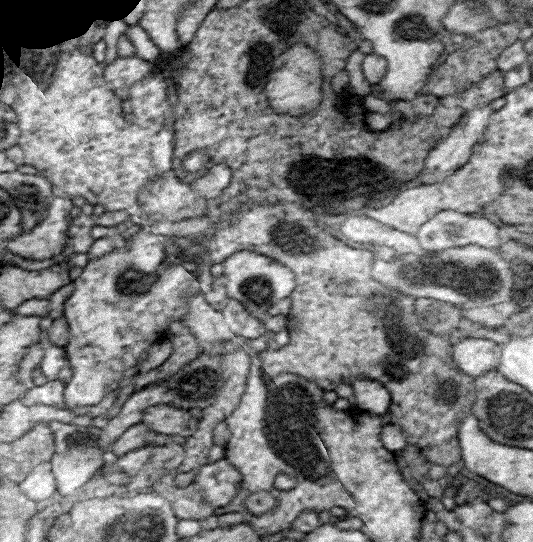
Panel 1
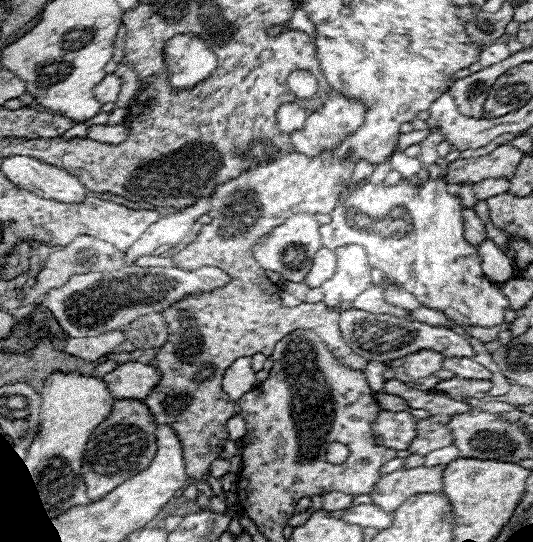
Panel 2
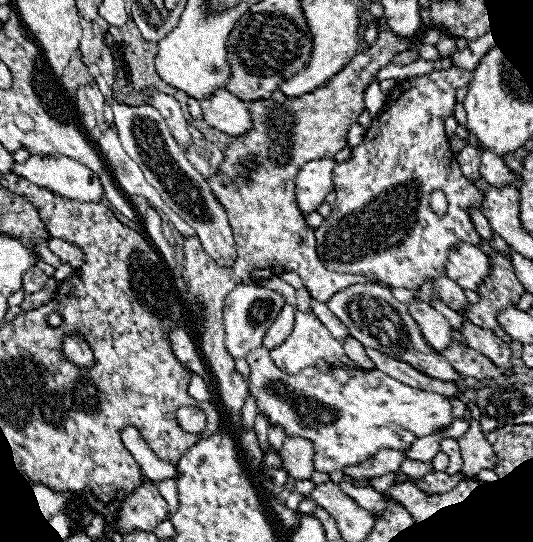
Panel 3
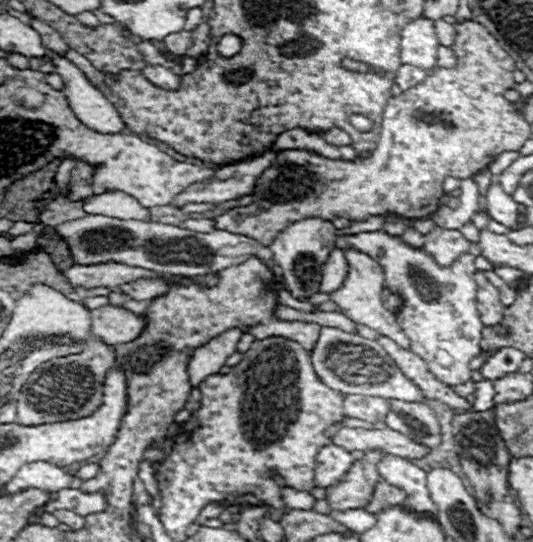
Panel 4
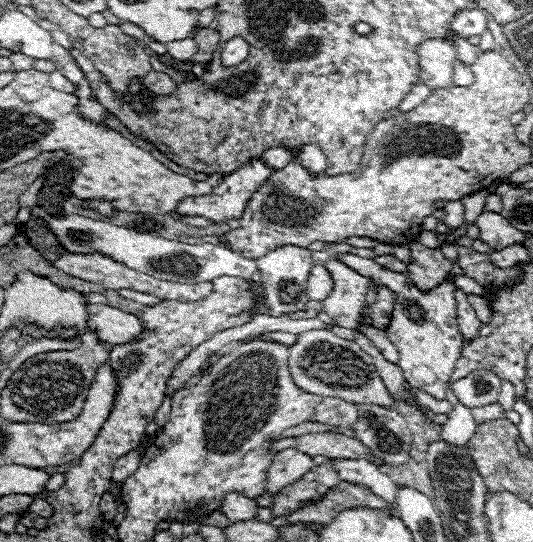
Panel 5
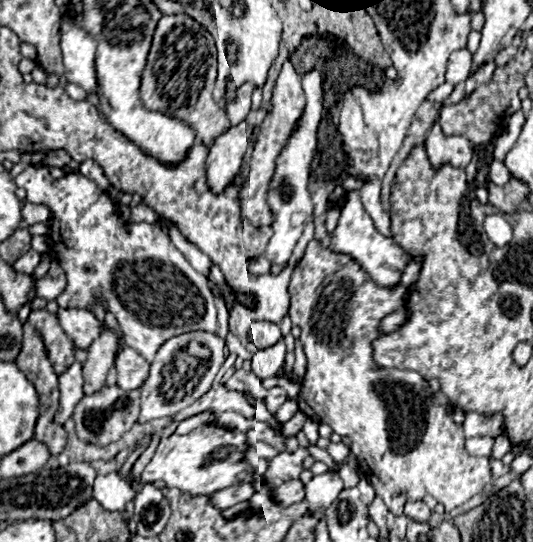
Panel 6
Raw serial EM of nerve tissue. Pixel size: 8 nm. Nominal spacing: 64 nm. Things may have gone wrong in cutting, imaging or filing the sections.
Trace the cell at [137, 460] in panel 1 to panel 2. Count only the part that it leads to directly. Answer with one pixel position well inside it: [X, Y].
[460, 390]

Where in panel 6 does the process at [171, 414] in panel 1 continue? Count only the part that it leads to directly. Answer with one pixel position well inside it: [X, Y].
[132, 368]

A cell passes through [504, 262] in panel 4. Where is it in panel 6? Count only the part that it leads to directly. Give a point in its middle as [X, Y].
[285, 465]

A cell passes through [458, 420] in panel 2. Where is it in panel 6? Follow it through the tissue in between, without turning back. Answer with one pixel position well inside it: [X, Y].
[70, 383]

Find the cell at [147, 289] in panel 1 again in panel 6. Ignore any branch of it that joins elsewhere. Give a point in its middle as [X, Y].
[202, 459]

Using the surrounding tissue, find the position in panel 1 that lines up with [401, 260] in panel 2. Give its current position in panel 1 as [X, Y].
[143, 320]

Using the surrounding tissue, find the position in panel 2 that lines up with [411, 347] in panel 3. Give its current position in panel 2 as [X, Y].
[416, 341]

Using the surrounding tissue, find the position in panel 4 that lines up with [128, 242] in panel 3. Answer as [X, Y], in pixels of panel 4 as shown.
[183, 142]

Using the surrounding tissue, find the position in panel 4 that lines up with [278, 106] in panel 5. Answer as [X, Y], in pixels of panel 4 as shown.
[283, 94]

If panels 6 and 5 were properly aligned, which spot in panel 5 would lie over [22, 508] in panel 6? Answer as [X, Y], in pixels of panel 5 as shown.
[472, 527]

